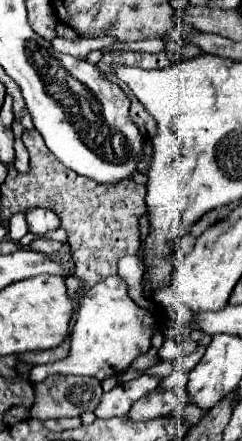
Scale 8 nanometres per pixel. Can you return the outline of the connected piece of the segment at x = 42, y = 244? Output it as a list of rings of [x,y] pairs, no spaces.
[[[36,238],[30,246],[26,246],[28,250],[42,250],[42,252],[54,252],[54,250],[60,250],[62,244],[58,242],[52,242],[52,240],[46,240],[46,238]]]

